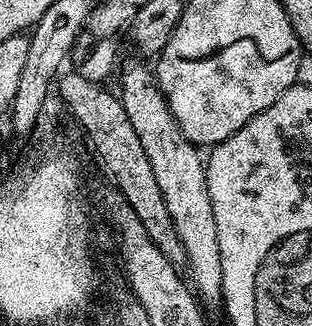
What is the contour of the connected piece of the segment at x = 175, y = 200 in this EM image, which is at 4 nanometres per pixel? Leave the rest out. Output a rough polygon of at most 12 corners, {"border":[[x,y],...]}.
{"border":[[124,66],[118,91],[153,166],[190,287],[223,303],[221,246],[204,157],[154,71]]}

